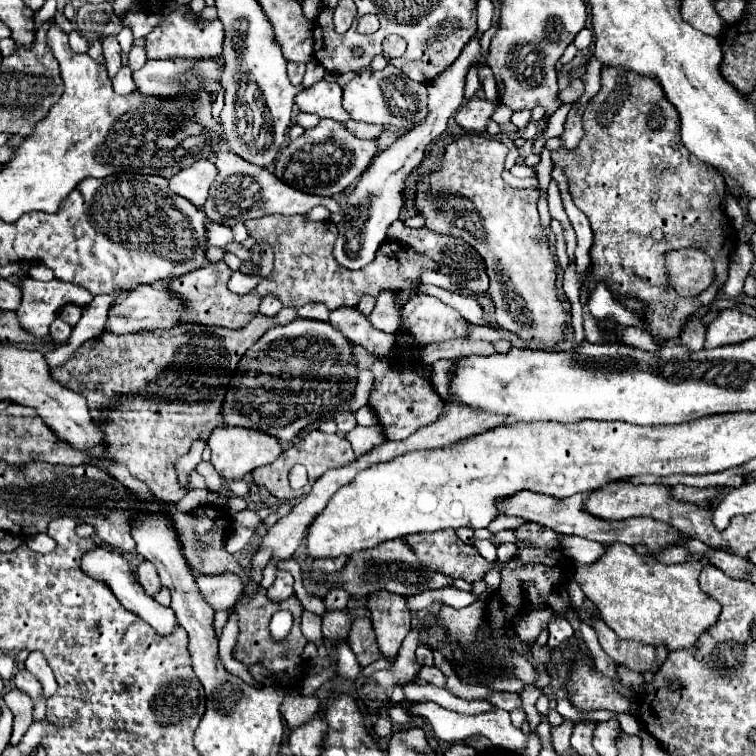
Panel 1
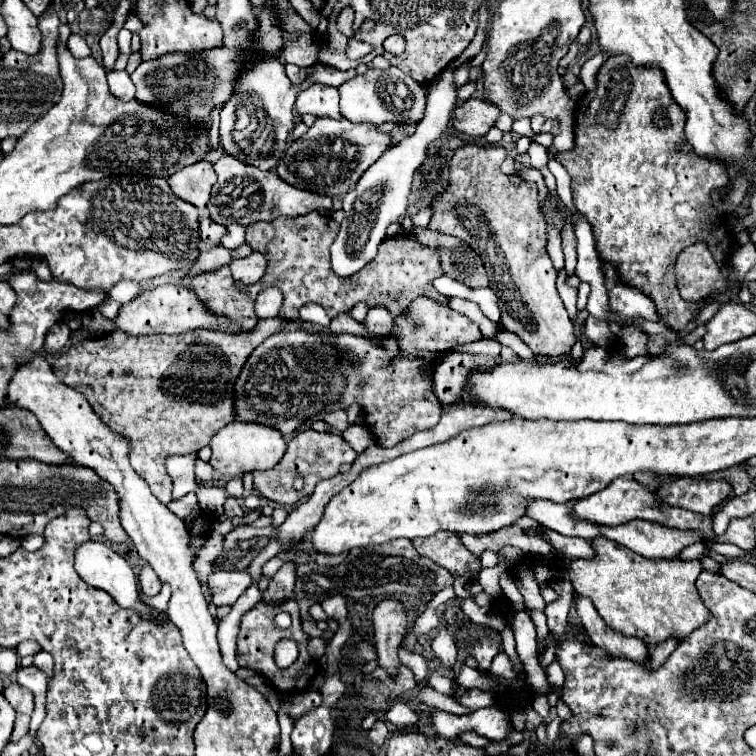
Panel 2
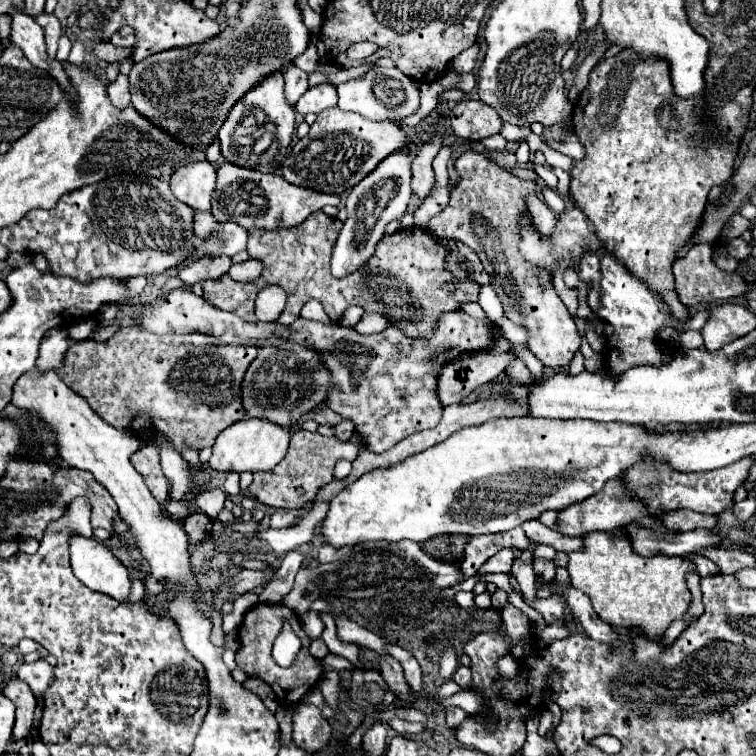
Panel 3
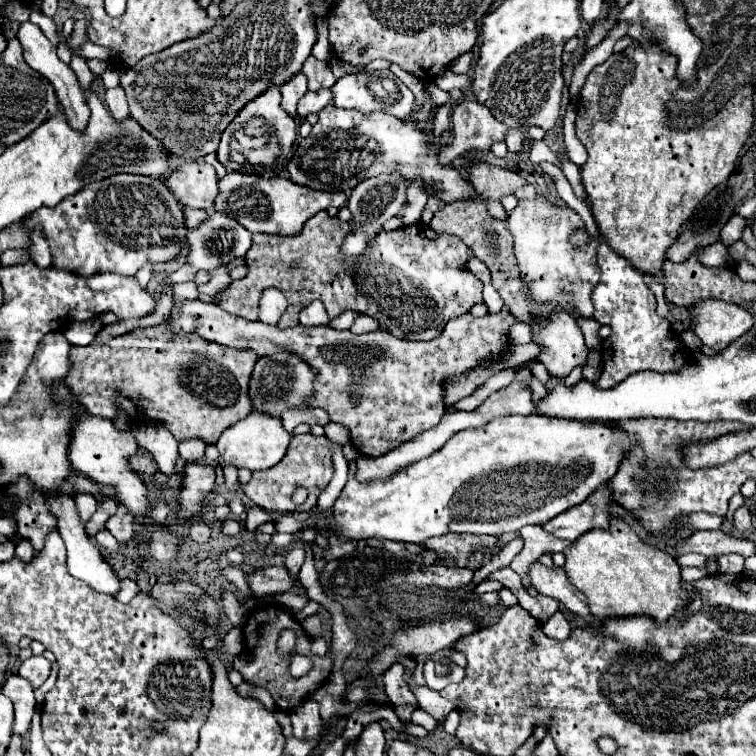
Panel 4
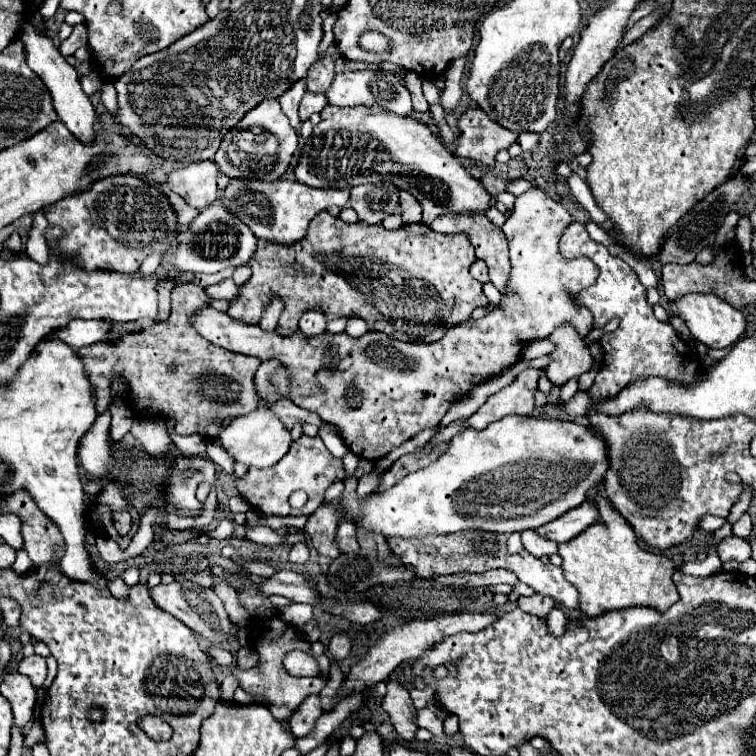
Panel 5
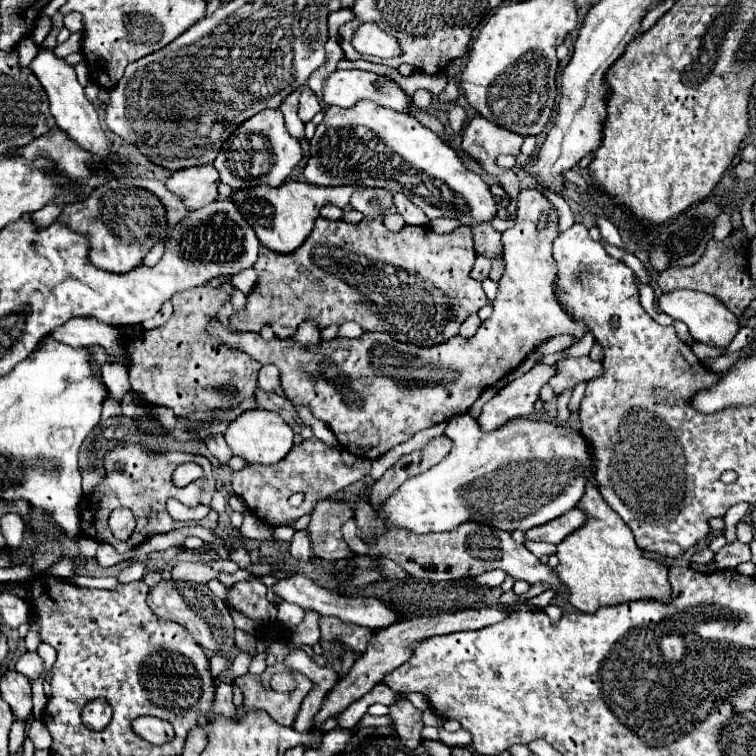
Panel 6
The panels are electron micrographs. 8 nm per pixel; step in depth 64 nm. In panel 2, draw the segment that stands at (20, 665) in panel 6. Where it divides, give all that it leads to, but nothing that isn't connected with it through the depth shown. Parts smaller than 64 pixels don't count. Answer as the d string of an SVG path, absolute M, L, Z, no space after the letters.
M28 666L28 668L18 668L16 680L24 684L24 688L30 688L34 692L34 714L31 716L29 734L33 737L39 749L42 746L37 738L37 731L44 720L44 700L46 700L46 688L48 688L48 674L40 670L38 666Z

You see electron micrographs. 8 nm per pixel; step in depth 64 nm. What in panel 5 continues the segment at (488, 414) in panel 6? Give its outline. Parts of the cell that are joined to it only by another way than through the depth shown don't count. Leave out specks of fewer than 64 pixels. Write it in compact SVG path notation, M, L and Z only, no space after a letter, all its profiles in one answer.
M530 368L530 370L520 372L510 386L506 386L498 394L490 396L486 400L486 404L476 414L472 414L470 418L464 418L464 420L456 420L446 428L440 428L440 432L430 440L428 446L436 446L444 440L450 440L456 432L464 430L466 426L484 430L488 424L502 420L504 416L510 416L510 414L528 416L528 414L532 414L538 380L540 380L540 370Z

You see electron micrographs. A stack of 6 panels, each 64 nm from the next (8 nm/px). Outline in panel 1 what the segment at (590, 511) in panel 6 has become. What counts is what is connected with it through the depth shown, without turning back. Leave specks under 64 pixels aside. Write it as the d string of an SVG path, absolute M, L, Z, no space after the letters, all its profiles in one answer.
M604 544L604 556L596 560L594 564L576 564L572 578L580 584L584 596L594 602L598 608L600 618L624 640L636 638L644 644L658 646L666 644L670 650L676 648L692 648L696 646L696 640L708 626L714 624L714 620L720 614L720 604L712 600L710 596L704 596L698 586L698 574L702 570L700 562L686 562L686 564L664 564L650 556L638 554L634 548L628 548L626 544Z

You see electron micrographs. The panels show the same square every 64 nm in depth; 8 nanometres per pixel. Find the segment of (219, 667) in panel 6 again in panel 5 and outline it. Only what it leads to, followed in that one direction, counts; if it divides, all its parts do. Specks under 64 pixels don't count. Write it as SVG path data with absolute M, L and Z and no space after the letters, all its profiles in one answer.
M213 645L210 647L209 652L220 666L228 666L233 662L233 655L221 647Z

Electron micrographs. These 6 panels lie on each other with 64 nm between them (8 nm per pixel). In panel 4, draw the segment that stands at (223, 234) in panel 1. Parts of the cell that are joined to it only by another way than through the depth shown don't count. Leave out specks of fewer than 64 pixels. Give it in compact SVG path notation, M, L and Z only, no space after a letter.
M182 206L182 208L184 208L184 226L186 228L196 228L196 224L200 224L200 220L204 220L204 216L208 216L208 212L204 212L204 210L194 210L188 206Z

